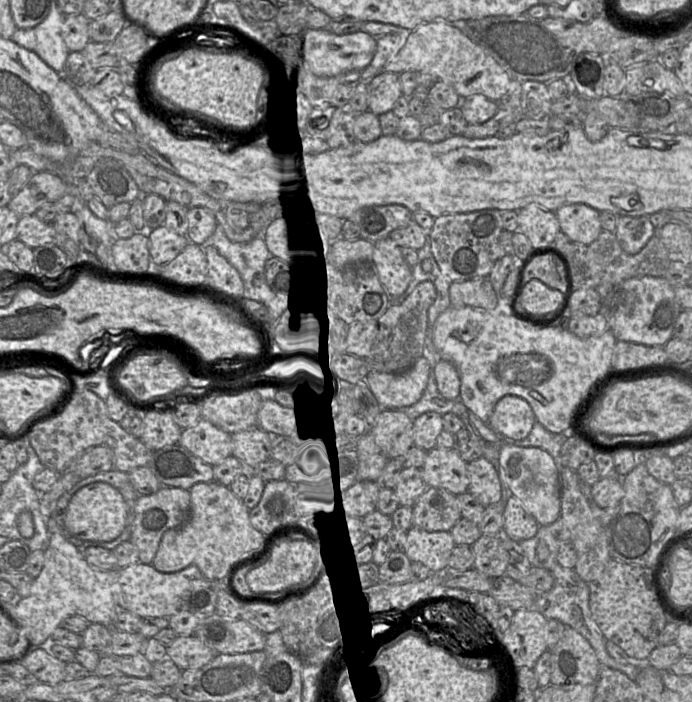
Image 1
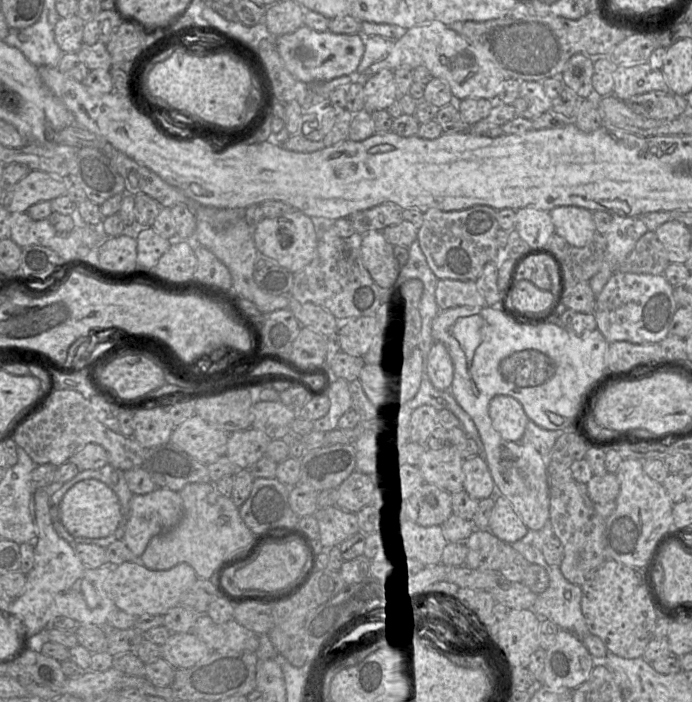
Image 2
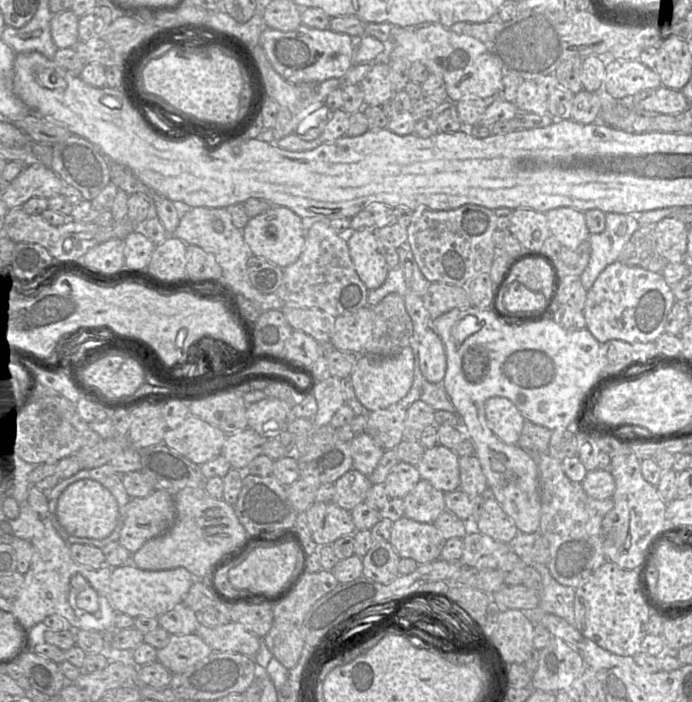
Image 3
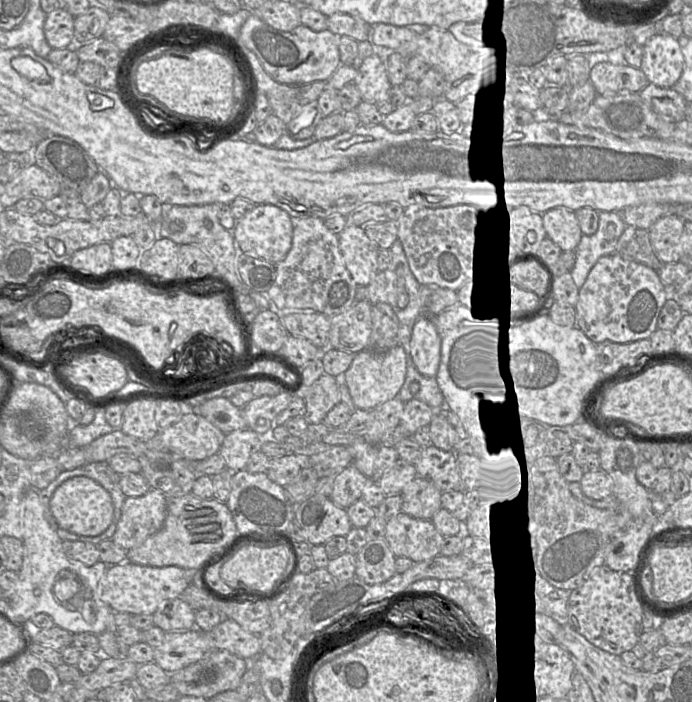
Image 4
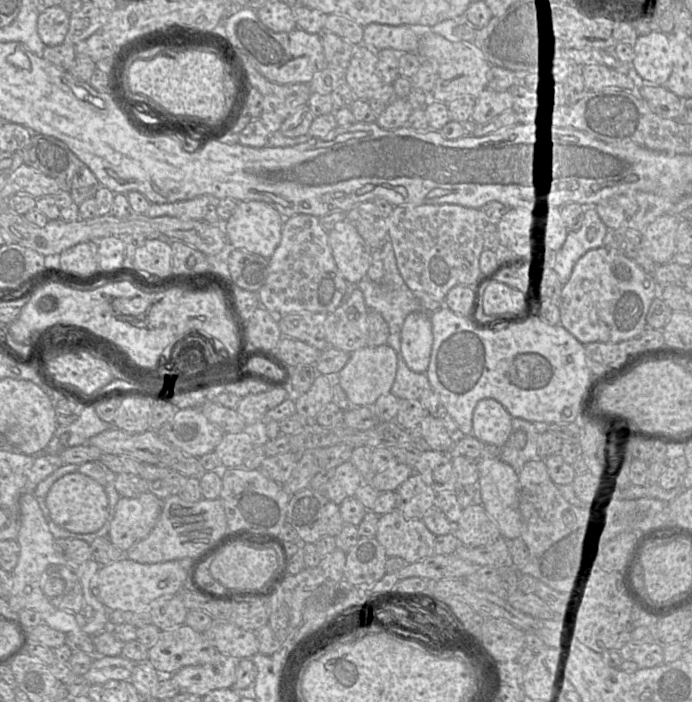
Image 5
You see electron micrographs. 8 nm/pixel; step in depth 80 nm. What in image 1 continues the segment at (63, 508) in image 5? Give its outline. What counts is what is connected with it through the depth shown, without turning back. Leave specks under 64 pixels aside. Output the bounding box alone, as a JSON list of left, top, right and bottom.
[65,482,127,542]

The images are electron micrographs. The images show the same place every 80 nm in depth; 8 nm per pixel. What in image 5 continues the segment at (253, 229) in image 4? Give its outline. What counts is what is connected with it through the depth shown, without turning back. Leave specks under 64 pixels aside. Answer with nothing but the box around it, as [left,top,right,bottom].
[225,201,284,259]

